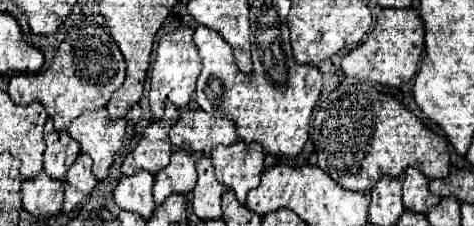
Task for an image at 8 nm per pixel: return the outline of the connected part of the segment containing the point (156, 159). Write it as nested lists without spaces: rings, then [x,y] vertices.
[[[166,105],[164,117],[150,123],[142,133],[140,143],[124,157],[122,175],[136,175],[138,171],[158,175],[170,163],[172,145],[168,139],[168,131],[178,121],[178,117],[178,109],[174,105]]]

